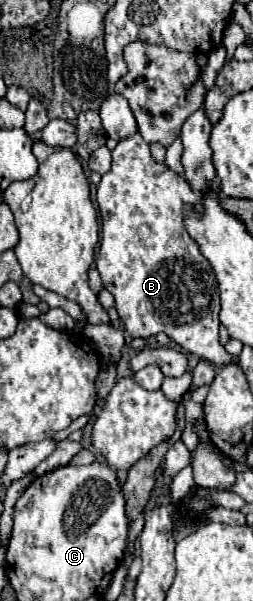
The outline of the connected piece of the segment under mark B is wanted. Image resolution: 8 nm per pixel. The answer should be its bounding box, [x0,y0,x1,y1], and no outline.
[96,132,234,364]

